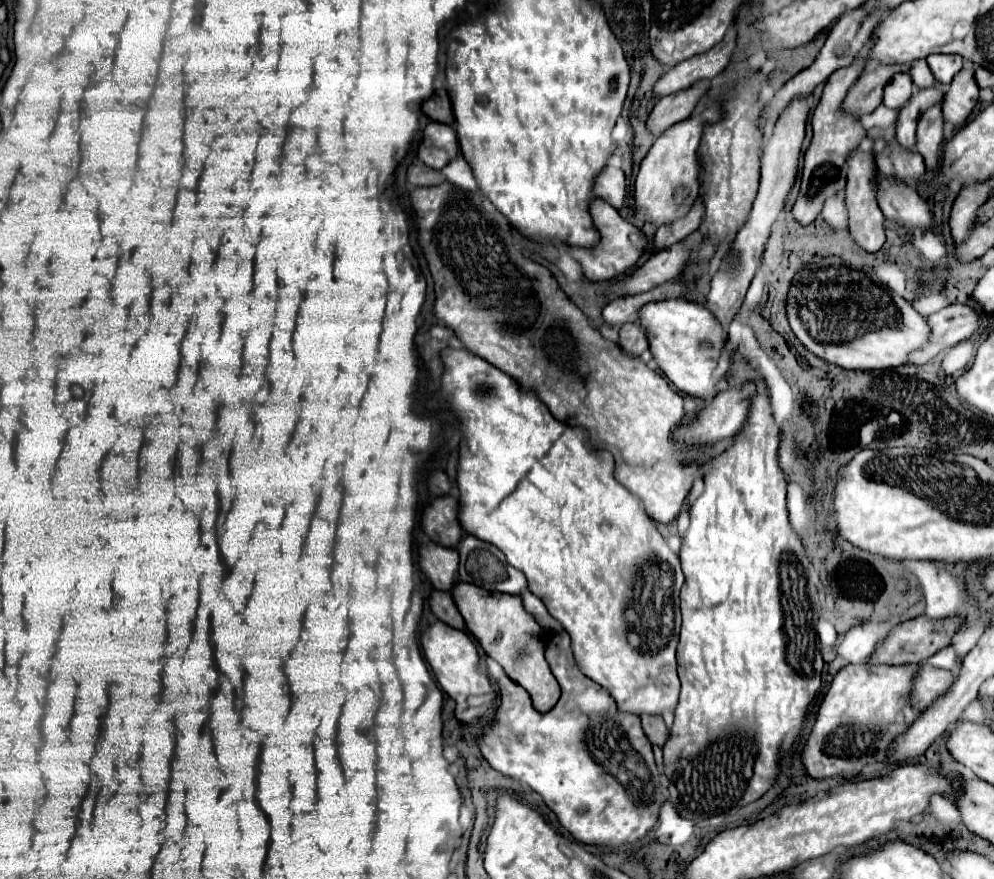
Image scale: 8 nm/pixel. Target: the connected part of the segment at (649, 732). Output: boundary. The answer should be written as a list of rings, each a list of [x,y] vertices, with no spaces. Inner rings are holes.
[[[642,717],[642,729],[652,745],[664,747],[668,741],[668,729],[662,717]]]

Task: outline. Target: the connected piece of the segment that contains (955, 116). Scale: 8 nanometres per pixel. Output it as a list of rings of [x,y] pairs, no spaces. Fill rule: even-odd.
[[[964,69],[962,73],[958,73],[958,77],[954,77],[948,91],[944,93],[942,103],[944,121],[952,123],[954,129],[964,127],[976,103],[978,103],[978,85],[974,81],[974,73]]]

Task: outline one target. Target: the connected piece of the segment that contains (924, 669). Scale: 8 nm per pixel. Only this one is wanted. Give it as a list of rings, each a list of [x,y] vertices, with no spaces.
[[[922,665],[914,681],[912,705],[918,711],[926,711],[938,697],[942,697],[954,683],[956,675],[948,669],[936,669],[932,665]]]

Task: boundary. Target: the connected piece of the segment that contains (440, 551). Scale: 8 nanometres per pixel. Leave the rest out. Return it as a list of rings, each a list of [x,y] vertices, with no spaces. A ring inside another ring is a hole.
[[[428,543],[420,549],[420,567],[438,591],[452,591],[458,581],[458,551]]]

